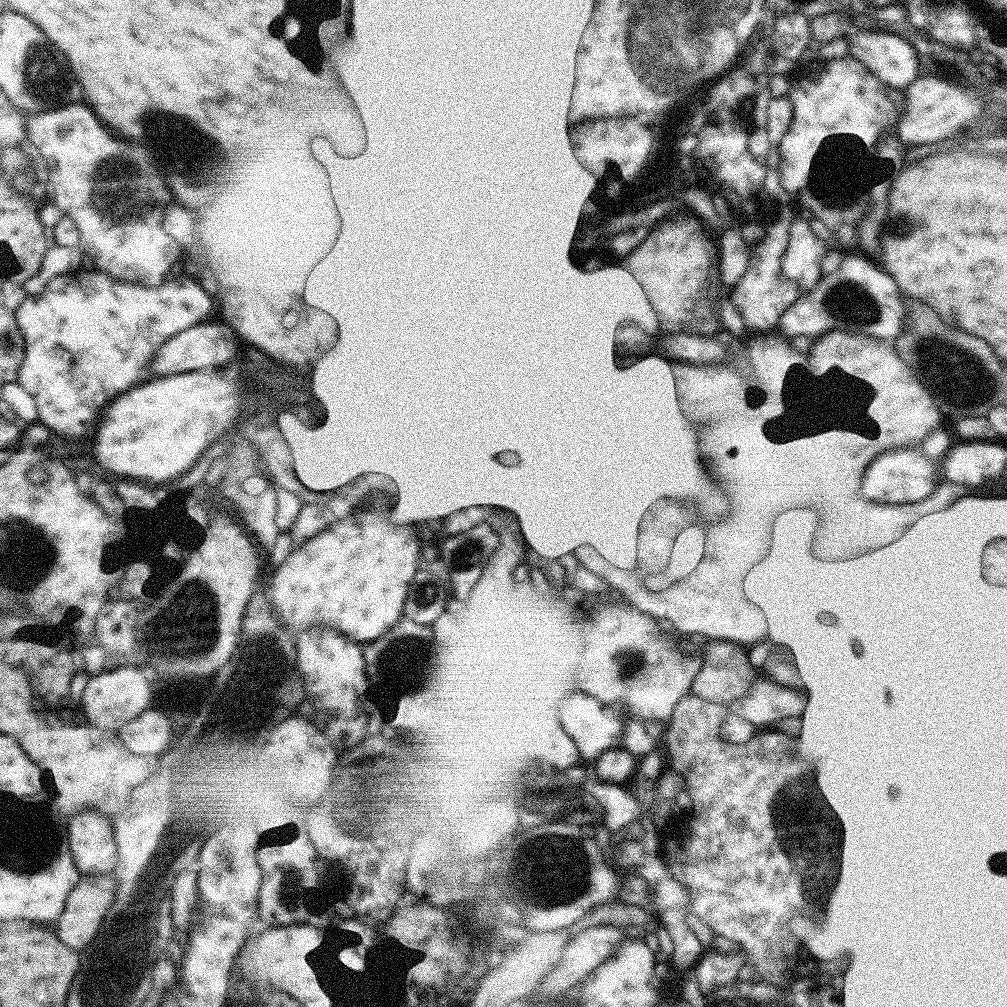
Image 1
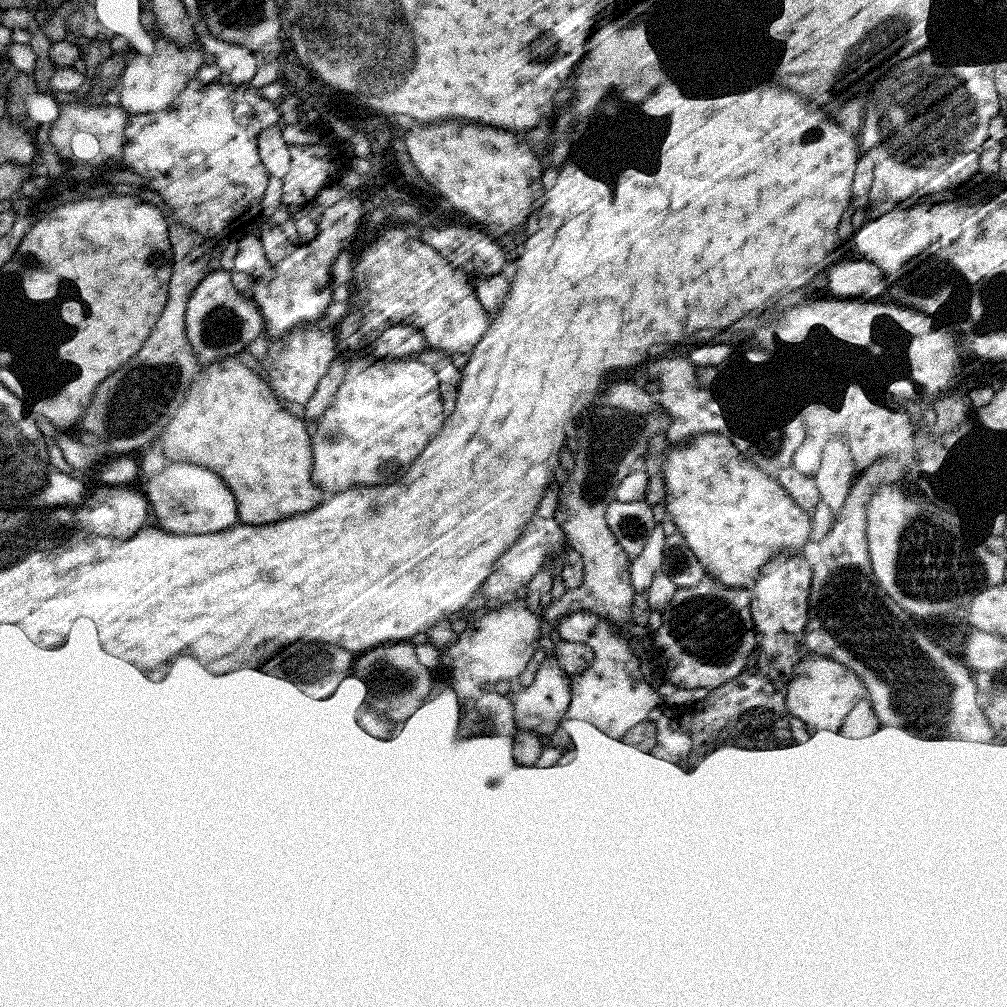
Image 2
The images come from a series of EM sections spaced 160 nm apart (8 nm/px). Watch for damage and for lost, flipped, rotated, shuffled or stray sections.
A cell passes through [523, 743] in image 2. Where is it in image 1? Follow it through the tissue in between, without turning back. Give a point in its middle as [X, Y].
[616, 767]

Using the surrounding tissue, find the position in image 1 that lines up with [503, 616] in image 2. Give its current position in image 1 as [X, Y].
[607, 627]

